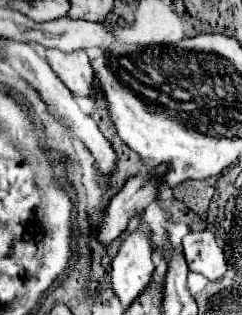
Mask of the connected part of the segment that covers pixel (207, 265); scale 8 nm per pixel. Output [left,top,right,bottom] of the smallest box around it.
[182,231,226,281]

